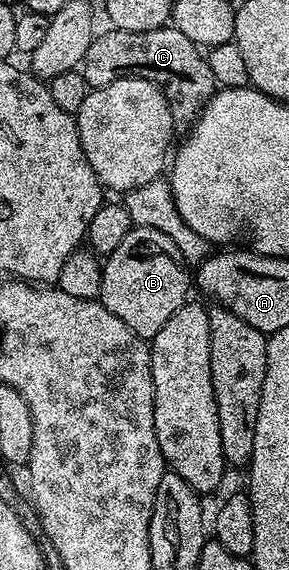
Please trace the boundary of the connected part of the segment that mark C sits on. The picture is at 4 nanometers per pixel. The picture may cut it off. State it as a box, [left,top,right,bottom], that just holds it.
[80,26,216,122]

